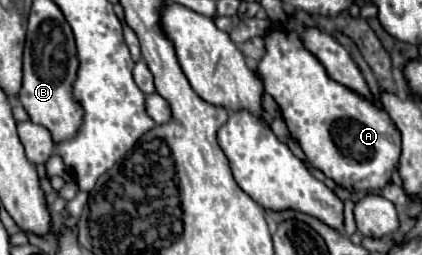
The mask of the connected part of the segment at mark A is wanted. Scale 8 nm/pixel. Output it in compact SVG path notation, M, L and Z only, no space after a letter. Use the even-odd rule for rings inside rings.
M273 29L265 35L267 53L259 61L259 73L263 77L265 91L277 101L281 115L287 123L291 137L301 145L307 159L331 177L339 187L347 191L381 191L385 185L391 183L391 173L399 167L401 157L401 133L391 121L391 117L375 105L375 101L335 83L327 73L325 67L317 61L313 53L309 53L297 33L285 35L283 29Z

